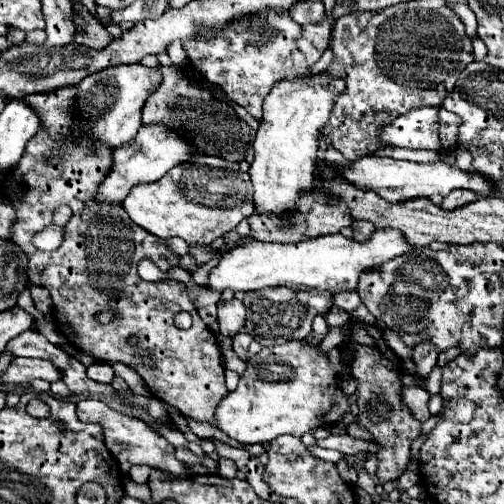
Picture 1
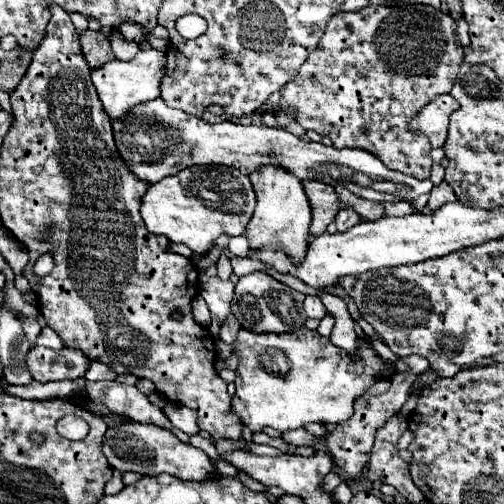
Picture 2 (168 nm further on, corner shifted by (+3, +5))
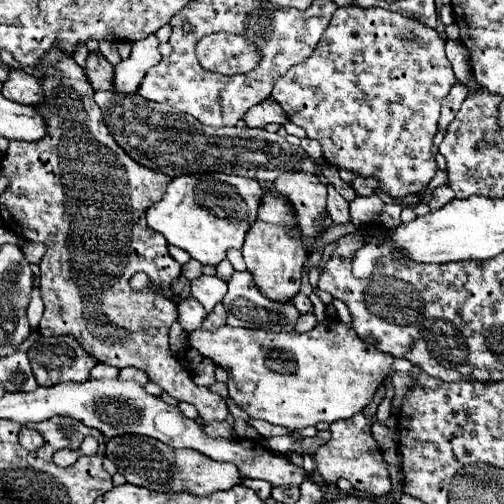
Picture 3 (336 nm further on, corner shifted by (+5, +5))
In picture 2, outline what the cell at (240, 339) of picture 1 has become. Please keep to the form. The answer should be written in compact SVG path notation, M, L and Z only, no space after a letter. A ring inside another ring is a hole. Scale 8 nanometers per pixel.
M227 316L227 320L221 324L221 332L219 332L219 338L227 344L233 344L237 340L237 332L239 332L241 324L237 322L235 316Z

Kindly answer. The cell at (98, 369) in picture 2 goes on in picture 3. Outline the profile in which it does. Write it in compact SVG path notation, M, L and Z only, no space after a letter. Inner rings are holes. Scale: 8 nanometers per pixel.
M101 362L91 370L91 378L117 378L117 374L119 374L117 368L105 366L105 364L101 364Z

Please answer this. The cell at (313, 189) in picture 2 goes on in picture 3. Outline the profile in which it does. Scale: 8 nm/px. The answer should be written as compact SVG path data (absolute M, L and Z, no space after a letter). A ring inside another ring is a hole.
M289 172L289 176L281 176L275 180L275 188L281 188L281 194L285 194L295 212L297 212L297 220L301 226L303 236L307 238L317 238L321 228L323 228L323 216L325 216L325 206L327 206L327 186L313 174L307 172Z

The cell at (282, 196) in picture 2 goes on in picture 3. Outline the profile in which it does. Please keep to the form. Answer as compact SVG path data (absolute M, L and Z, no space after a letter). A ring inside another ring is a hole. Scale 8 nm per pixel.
M265 190L261 204L259 204L257 220L245 234L243 256L247 262L247 270L253 274L255 284L269 298L291 300L299 292L301 272L303 272L303 264L307 260L307 248L301 240L297 214L287 196L283 196L283 194L273 196L271 192Z

